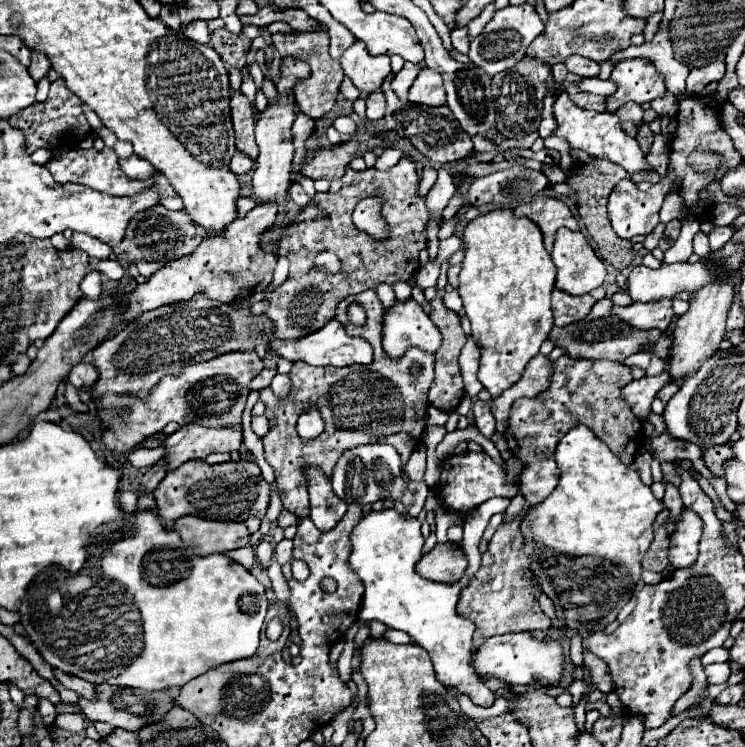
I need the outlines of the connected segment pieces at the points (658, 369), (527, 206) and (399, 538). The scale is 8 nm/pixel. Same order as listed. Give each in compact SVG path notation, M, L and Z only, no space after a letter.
M651 355L651 365L645 369L645 375L661 375L665 371L665 361L659 355Z
M537 195L533 201L515 207L515 215L529 217L533 223L539 225L539 229L545 235L545 249L547 251L553 249L553 239L555 239L555 233L559 227L579 231L577 219L573 217L567 203L561 199L555 199L555 197Z
M395 509L369 511L353 527L349 541L351 541L349 565L365 585L359 617L363 621L381 621L391 629L399 629L399 631L409 633L415 639L415 643L429 653L433 667L435 667L435 673L437 673L437 679L443 685L457 687L457 691L465 693L475 705L491 707L495 701L493 691L485 685L485 681L479 681L479 675L475 675L475 671L471 671L471 665L469 665L469 655L473 651L471 639L473 639L475 623L459 617L455 611L455 605L459 599L457 583L455 585L433 583L433 581L427 581L415 573L415 563L421 559L421 547L425 543L425 539L421 537L421 523L417 519L413 519L411 515L397 513Z

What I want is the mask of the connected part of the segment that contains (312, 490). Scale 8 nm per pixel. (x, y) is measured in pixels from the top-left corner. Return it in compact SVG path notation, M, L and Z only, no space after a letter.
M307 469L309 495L311 495L311 519L321 531L329 531L345 515L347 505L333 493L331 481L315 469Z

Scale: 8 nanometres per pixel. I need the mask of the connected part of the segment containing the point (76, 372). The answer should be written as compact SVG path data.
M85 361L85 363L79 363L73 371L71 371L71 375L67 377L67 381L73 385L73 387L77 387L77 389L85 389L85 387L91 387L93 383L95 383L95 379L97 379L97 373L95 373L95 369Z

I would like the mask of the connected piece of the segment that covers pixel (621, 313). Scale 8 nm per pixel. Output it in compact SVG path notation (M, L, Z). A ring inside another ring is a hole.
M661 299L661 301L651 301L651 303L631 303L627 307L613 305L611 315L617 315L623 323L627 323L633 329L649 331L657 327L663 331L669 327L673 309L671 309L669 299Z

